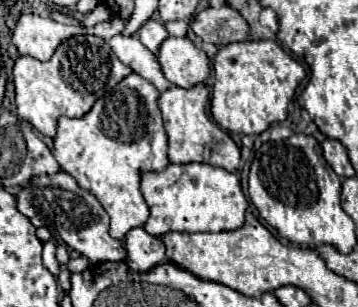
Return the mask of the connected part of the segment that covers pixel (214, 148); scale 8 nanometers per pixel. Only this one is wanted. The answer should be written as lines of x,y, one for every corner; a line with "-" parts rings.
196,84
192,88
172,86
160,94
158,106
168,134
168,160
172,164
204,162
210,166
220,166
228,172
236,172
240,164
240,150
234,144
234,140
216,122
208,118
206,104
208,104
208,88
204,84

